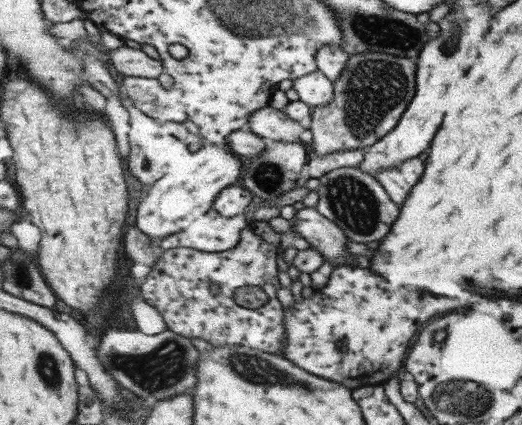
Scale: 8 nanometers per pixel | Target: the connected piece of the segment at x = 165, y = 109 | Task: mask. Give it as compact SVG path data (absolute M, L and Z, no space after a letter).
M124 76L124 86L134 104L157 121L184 122L188 119L180 95L173 88L163 88L158 79Z

